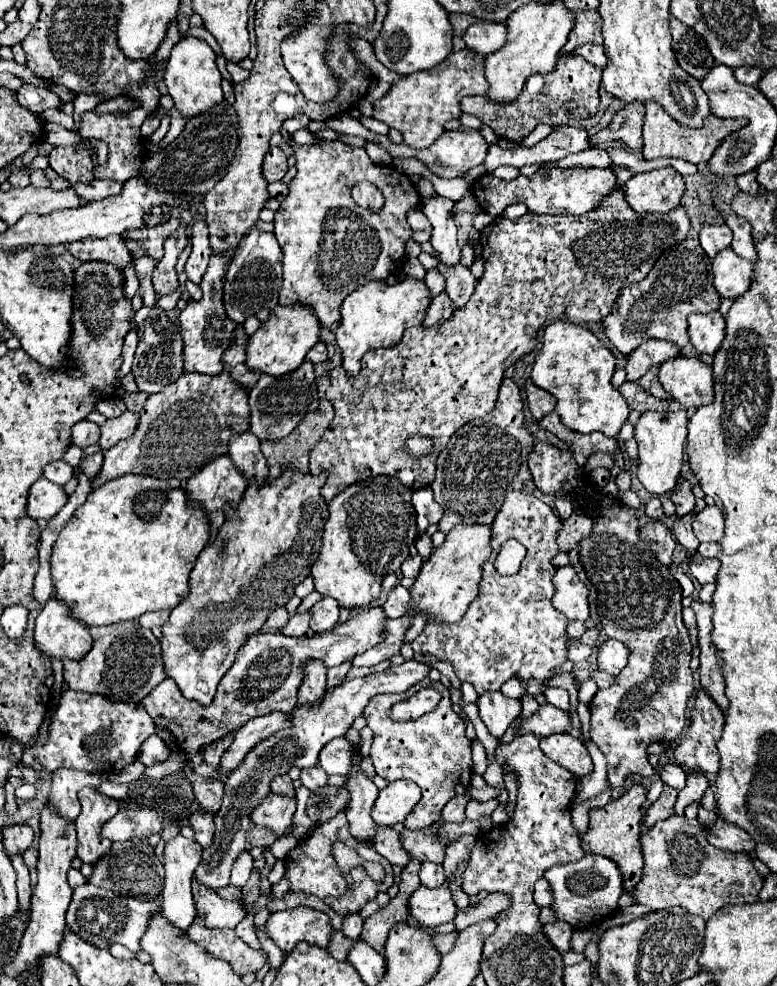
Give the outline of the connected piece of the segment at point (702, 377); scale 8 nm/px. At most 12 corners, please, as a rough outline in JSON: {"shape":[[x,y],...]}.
{"shape":[[699,358],[661,364],[659,382],[685,410],[713,402]]}

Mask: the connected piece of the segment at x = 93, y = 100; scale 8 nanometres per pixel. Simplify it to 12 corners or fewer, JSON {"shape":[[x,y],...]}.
{"shape":[[79,94],[75,104],[75,122],[83,112],[105,102],[103,94]]}

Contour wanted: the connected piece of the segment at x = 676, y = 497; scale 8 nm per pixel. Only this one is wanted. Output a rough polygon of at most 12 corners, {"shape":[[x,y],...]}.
{"shape":[[687,480],[671,494],[677,516],[685,516],[695,508],[695,496]]}

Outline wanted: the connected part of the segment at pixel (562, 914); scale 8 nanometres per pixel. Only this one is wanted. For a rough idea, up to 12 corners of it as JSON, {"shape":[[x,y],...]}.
{"shape":[[585,856],[545,878],[555,920],[581,930],[623,892],[613,860]]}

